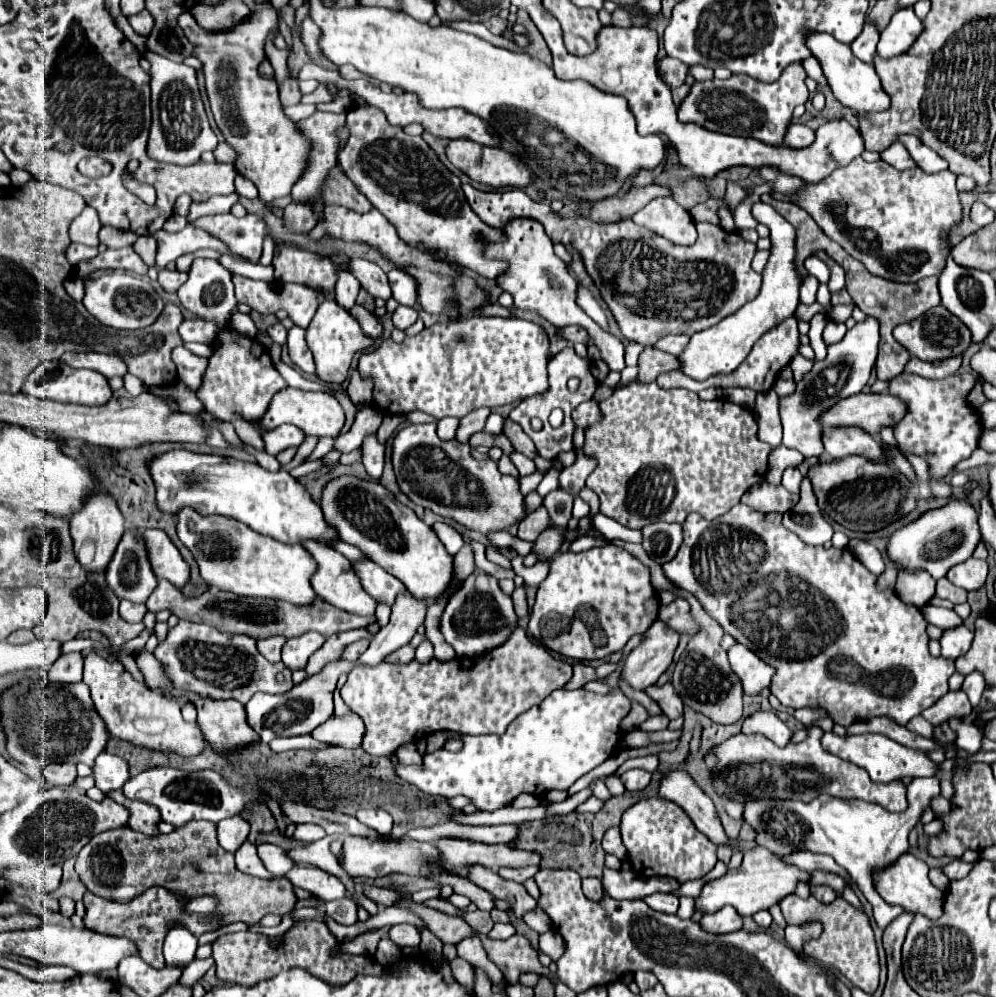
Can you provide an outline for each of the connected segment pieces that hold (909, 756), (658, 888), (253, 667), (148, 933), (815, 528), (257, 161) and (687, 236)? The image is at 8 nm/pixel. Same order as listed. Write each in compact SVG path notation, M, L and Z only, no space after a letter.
M824 733L822 745L828 753L838 755L840 759L866 769L868 775L872 777L872 781L880 781L880 783L890 783L890 781L902 779L902 777L912 777L912 779L934 777L940 771L940 763L934 763L924 751L912 751L912 749L908 749L884 735L876 735L876 733L852 735L852 737L838 737L834 733Z
M604 869L602 885L612 899L644 899L652 893L676 893L680 883L670 877L640 879L634 871Z
M180 619L180 623L168 629L164 641L154 651L156 659L164 663L168 677L178 689L188 689L210 699L236 699L242 705L258 691L286 693L294 687L292 673L284 663L268 663L256 649L256 639L248 635L228 635L214 627Z
M152 887L152 889L144 891L144 895L132 899L128 903L116 903L116 901L108 901L108 899L96 897L92 893L86 893L84 895L84 907L86 907L84 925L88 929L98 931L98 933L106 933L106 935L114 935L114 937L132 939L138 945L142 959L150 967L156 967L156 969L162 969L166 965L164 957L162 957L162 943L164 943L164 937L168 933L168 921L176 921L176 925L188 927L196 937L202 933L214 931L204 915L186 913L184 903L180 899L176 899L176 895L172 891L162 889L162 887Z
M808 477L800 485L800 501L784 513L784 527L794 531L808 545L824 545L832 539L832 527L820 513Z
M264 7L260 11L254 11L244 23L238 23L228 31L204 31L198 27L190 13L182 13L178 18L178 25L195 47L193 56L202 63L206 93L216 125L222 131L226 143L240 153L236 171L242 171L244 177L252 179L264 203L272 203L274 199L290 195L292 185L298 181L306 167L310 143L296 129L296 123L292 119L286 119L286 115L282 113L276 81L268 81L258 71L260 63L268 59L264 47L270 33L276 33L274 47L286 47L284 37L278 31L276 9Z
M674 199L650 201L638 213L634 213L634 221L678 245L692 245L696 241L692 215L682 209Z

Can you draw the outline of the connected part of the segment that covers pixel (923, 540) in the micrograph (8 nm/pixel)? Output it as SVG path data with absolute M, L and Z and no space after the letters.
M952 499L942 509L932 509L924 513L918 521L898 529L888 541L888 555L900 567L926 569L934 579L946 577L948 569L972 557L974 547L980 543L980 527L978 513L966 503Z

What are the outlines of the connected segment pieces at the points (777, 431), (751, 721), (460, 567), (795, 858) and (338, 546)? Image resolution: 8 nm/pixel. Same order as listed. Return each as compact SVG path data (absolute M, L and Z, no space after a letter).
M772 389L758 395L754 415L758 419L758 437L770 443L772 447L780 445L782 425L780 425L780 415L778 415L778 395Z
M758 711L750 717L744 719L744 725L742 725L742 733L746 735L752 735L752 733L758 733L758 735L764 735L766 739L770 739L774 745L778 747L784 747L792 741L792 735L794 731L788 729L774 711Z
M464 545L464 551L454 557L454 577L452 577L452 581L466 581L468 575L472 575L472 569L476 569L474 555L472 555L472 549L468 545Z
M798 851L798 853L792 853L788 857L784 857L786 863L790 865L796 865L804 871L828 871L828 873L836 873L840 875L842 879L846 879L846 885L850 885L850 875L836 865L836 861L830 857L830 855L816 855L816 853L810 853L810 851Z
M334 539L334 541L330 541L328 543L332 549L336 549L336 551L340 551L346 559L350 559L350 561L356 561L356 559L362 559L364 557L364 553L358 549L358 547L354 547L354 545L348 545L348 543L344 543L344 541L340 541L340 539Z

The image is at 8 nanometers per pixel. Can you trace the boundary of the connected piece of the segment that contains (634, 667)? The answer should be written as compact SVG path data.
M660 619L644 633L642 643L626 657L622 677L636 689L646 689L670 667L680 633Z

